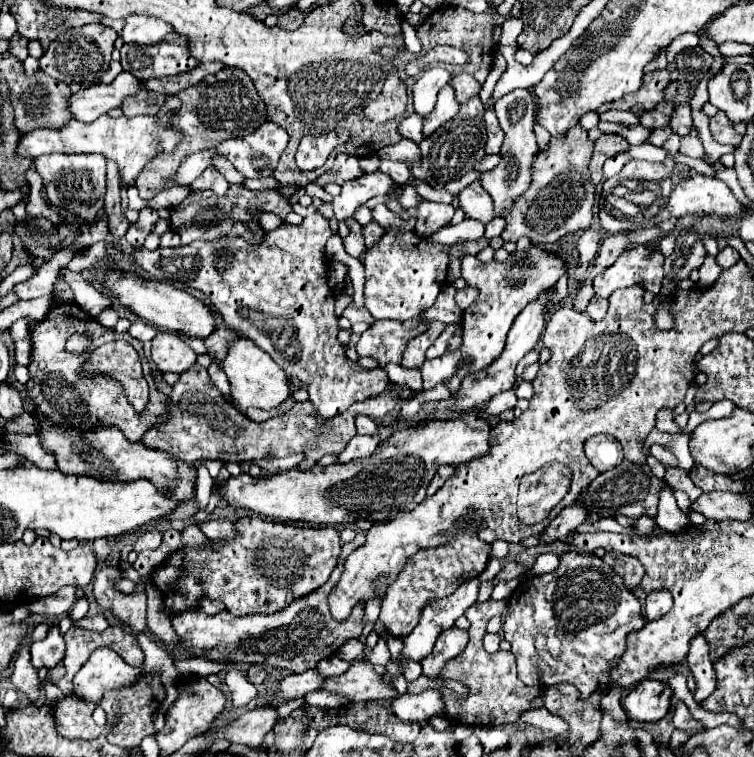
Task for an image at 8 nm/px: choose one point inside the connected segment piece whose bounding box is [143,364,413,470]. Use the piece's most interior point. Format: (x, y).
(203, 424)

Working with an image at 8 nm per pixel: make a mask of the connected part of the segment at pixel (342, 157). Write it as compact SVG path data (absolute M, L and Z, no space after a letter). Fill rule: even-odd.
M341 152L341 154L337 154L333 168L327 170L323 176L319 176L319 178L315 180L315 184L325 186L325 184L329 184L329 182L337 182L337 184L341 186L341 184L345 184L347 180L359 178L361 174L363 174L363 170L361 170L361 166L359 166L359 160L357 160L355 156L351 156L351 154Z

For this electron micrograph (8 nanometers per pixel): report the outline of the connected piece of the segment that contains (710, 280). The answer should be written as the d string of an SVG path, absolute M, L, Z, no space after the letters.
M707 256L707 258L705 258L703 264L699 268L698 272L699 272L699 280L697 284L700 286L711 286L720 276L721 268L717 266L715 258Z

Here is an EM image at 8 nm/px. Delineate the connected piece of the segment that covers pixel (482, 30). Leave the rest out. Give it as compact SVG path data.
M445 6L443 10L437 10L429 14L423 24L419 26L417 36L421 38L423 50L431 50L437 44L447 44L461 48L469 56L469 74L475 76L479 82L485 82L491 64L493 64L493 52L491 52L491 28L495 24L503 24L503 16L493 16L491 12L485 14L473 14L459 6Z

